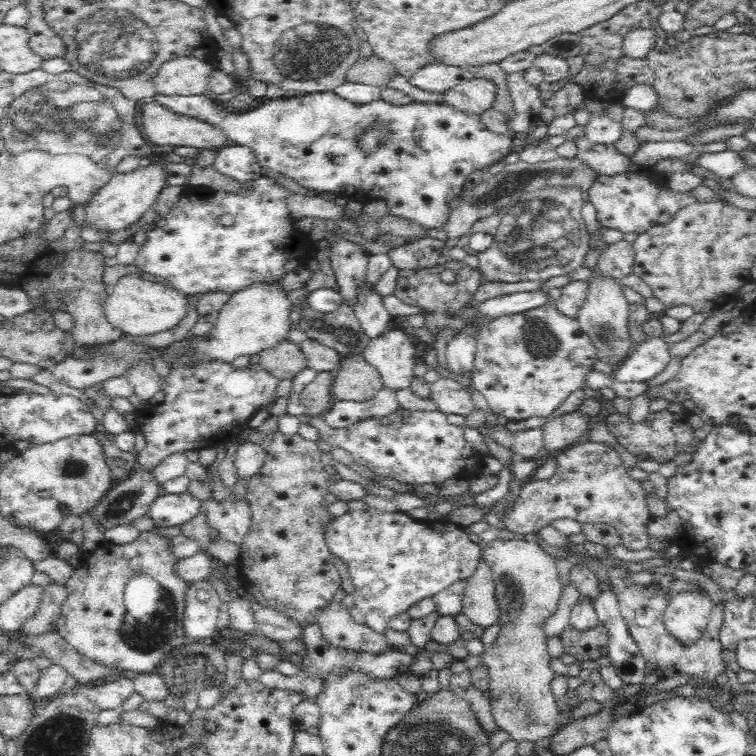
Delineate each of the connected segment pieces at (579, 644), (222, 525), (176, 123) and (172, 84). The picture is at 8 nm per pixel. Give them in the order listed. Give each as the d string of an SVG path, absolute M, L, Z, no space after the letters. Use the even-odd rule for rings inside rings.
M602 622L583 631L568 623L558 639L564 647L564 653L574 657L577 662L596 662L609 654L607 647L610 636L609 630Z
M213 498L212 500L203 502L201 513L208 517L209 527L214 527L218 530L220 538L238 546L244 541L244 536L248 534L253 518L252 510L245 499L234 502L230 498L228 501L217 502Z
M156 101L146 104L139 102L138 110L141 112L142 130L146 133L146 141L154 146L193 146L201 150L222 148L229 144L227 136L219 128L196 118L176 114Z
M185 57L173 59L159 69L154 78L155 95L164 97L198 97L208 90L208 78L214 64L207 60Z

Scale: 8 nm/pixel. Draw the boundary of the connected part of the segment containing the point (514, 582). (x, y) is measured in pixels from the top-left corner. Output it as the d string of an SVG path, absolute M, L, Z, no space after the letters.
M501 536L497 540L487 543L484 549L481 550L481 554L481 561L486 563L487 566L490 566L496 584L496 602L498 603L498 607L500 607L500 620L498 620L498 622L503 622L503 624L505 624L501 630L502 632L498 635L497 640L494 644L487 646L485 654L482 655L483 661L481 664L490 669L490 688L488 688L488 690L491 692L491 699L489 700L490 705L492 705L492 715L494 715L494 719L496 719L497 726L508 732L508 734L511 735L511 739L517 743L522 742L522 740L525 740L526 742L536 742L537 740L550 738L550 736L553 736L557 731L556 728L559 726L559 712L554 700L555 696L551 691L551 680L555 673L548 667L551 658L547 652L546 638L544 638L541 626L556 610L556 602L558 602L560 595L564 590L564 587L559 582L559 574L556 569L556 558L550 556L550 554L546 554L538 543L526 542L525 540L513 540L506 536Z

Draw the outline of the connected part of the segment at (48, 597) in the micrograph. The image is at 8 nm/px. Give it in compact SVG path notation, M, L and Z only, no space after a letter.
M51 582L46 586L38 610L33 616L26 618L18 628L22 637L42 637L47 633L56 633L56 622L59 620L62 603L66 600L67 589Z

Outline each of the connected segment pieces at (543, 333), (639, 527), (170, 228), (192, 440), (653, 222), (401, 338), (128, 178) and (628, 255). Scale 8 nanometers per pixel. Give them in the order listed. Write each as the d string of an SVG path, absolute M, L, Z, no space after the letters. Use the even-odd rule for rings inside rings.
M542 304L538 308L518 314L501 316L486 323L477 334L477 348L470 370L471 384L488 403L491 412L505 416L510 421L528 420L534 416L551 418L568 396L583 388L583 376L597 360L590 339L580 330L575 318L560 313L553 304Z
M594 441L577 443L557 453L556 458L559 467L552 477L524 483L517 499L510 505L509 516L503 520L507 533L517 532L522 535L537 533L540 528L550 524L551 520L567 518L576 520L581 525L606 523L614 526L624 539L623 545L627 549L638 551L649 547L650 539L648 533L646 533L646 524L652 517L646 505L646 491L640 487L637 480L628 476L628 473L626 473L627 468L622 465L622 461L620 461L614 447Z
M258 176L248 185L252 185L252 188L240 193L214 191L205 186L187 187L169 213L156 221L157 226L146 231L147 241L139 248L134 264L140 268L140 272L166 278L174 289L186 296L208 291L233 295L244 288L250 288L252 284L281 280L297 266L310 264L315 251L310 237L300 235L294 224L290 224L286 218L289 212L285 198L289 192L268 176ZM222 216L232 218L232 224L222 224Z
M215 360L194 368L174 364L170 371L167 380L160 382L164 400L135 415L135 431L144 436L146 447L135 454L132 461L142 469L152 469L172 454L231 444L236 437L243 435L250 420L260 410L273 404L281 381L260 365L235 369Z
M629 171L620 175L600 175L588 188L589 201L595 206L597 220L605 229L614 228L624 234L644 234L654 226L668 224L672 216L676 216L680 208L686 208L690 204L696 204L698 198L694 193L679 193L674 191L666 182L654 182L651 174L655 171L648 172Z
M394 319L377 337L371 338L363 350L364 360L382 375L384 387L409 388L414 378L416 348L411 328L404 321Z
M158 160L148 166L138 166L132 172L118 173L96 192L90 204L78 204L77 208L70 209L73 224L79 226L78 221L87 220L95 224L98 230L107 233L128 228L130 224L140 220L146 210L150 210L152 204L162 194L164 187L168 185L167 164L165 163L164 160Z
M622 240L609 244L608 248L600 254L595 268L591 270L600 275L608 275L608 277L620 280L633 273L634 265L633 244Z

